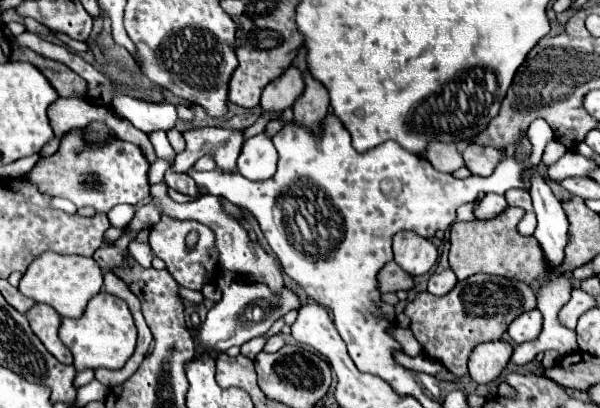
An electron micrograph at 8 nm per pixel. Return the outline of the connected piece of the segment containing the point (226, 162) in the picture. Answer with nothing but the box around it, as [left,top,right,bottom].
[173,127,244,173]

